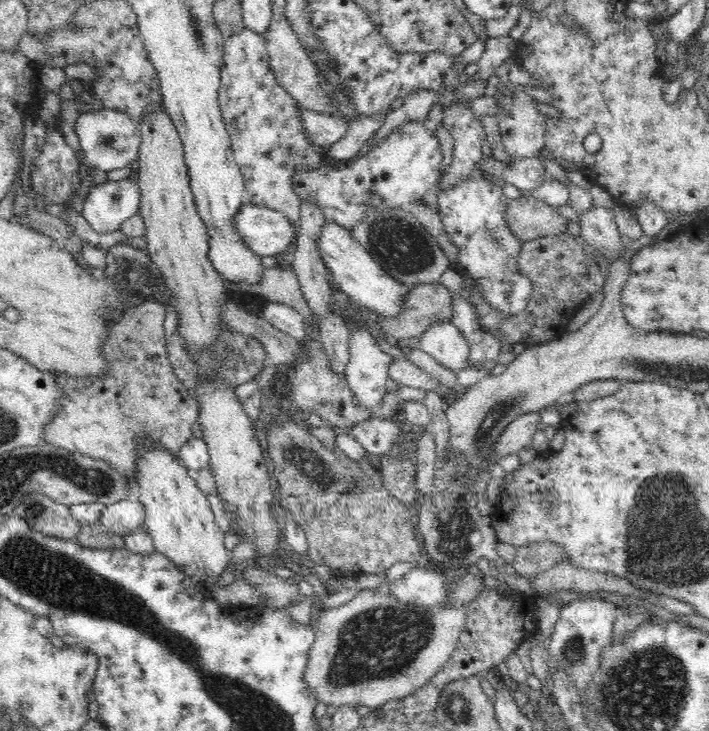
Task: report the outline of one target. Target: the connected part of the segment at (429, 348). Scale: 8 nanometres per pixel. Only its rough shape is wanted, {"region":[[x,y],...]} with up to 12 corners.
{"region":[[436,320],[420,348],[442,366],[467,367],[469,342],[452,322]]}

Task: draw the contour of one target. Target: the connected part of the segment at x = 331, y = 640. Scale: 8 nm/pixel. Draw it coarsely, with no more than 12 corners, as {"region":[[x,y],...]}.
{"region":[[362,589],[325,608],[304,681],[378,708],[454,652],[468,606]]}

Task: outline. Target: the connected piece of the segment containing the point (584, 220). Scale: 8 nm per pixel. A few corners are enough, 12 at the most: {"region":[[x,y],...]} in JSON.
{"region":[[612,209],[578,212],[580,236],[616,261],[624,250]]}

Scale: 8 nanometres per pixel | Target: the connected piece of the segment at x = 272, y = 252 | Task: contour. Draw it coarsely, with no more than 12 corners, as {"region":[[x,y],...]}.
{"region":[[247,201],[234,216],[244,243],[263,256],[293,249],[298,232],[279,210]]}

